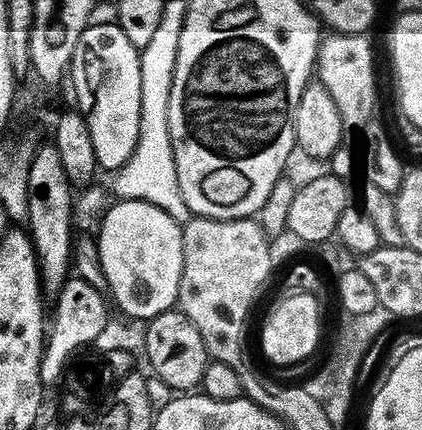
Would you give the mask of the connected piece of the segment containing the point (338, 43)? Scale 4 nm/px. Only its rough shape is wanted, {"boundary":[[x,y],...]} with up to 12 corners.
{"boundary":[[363,34],[319,41],[317,80],[344,129],[375,108],[375,52]]}

